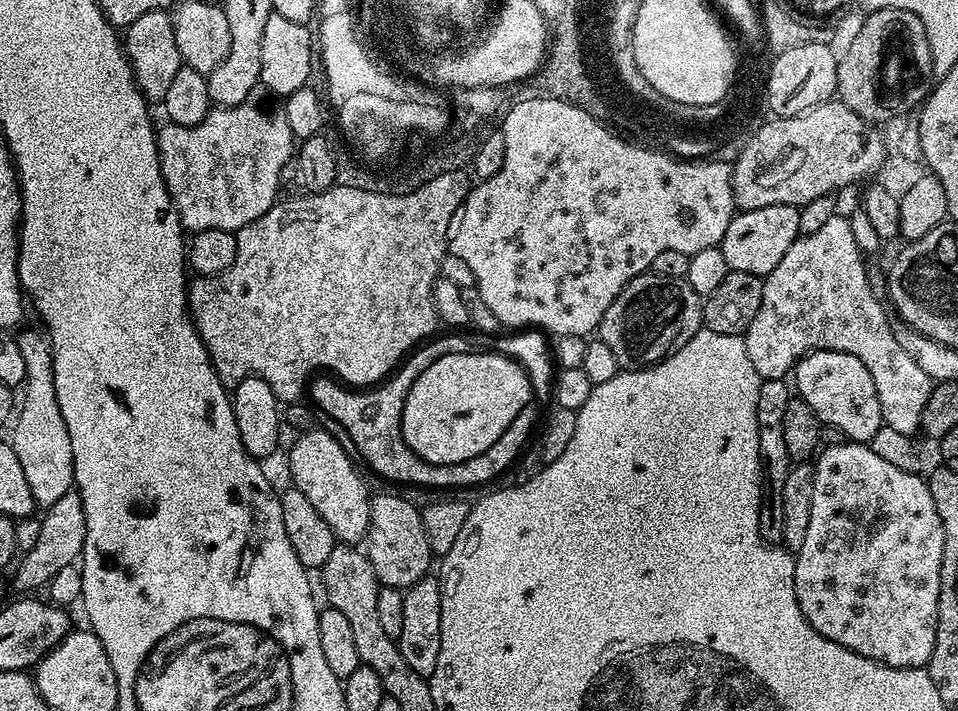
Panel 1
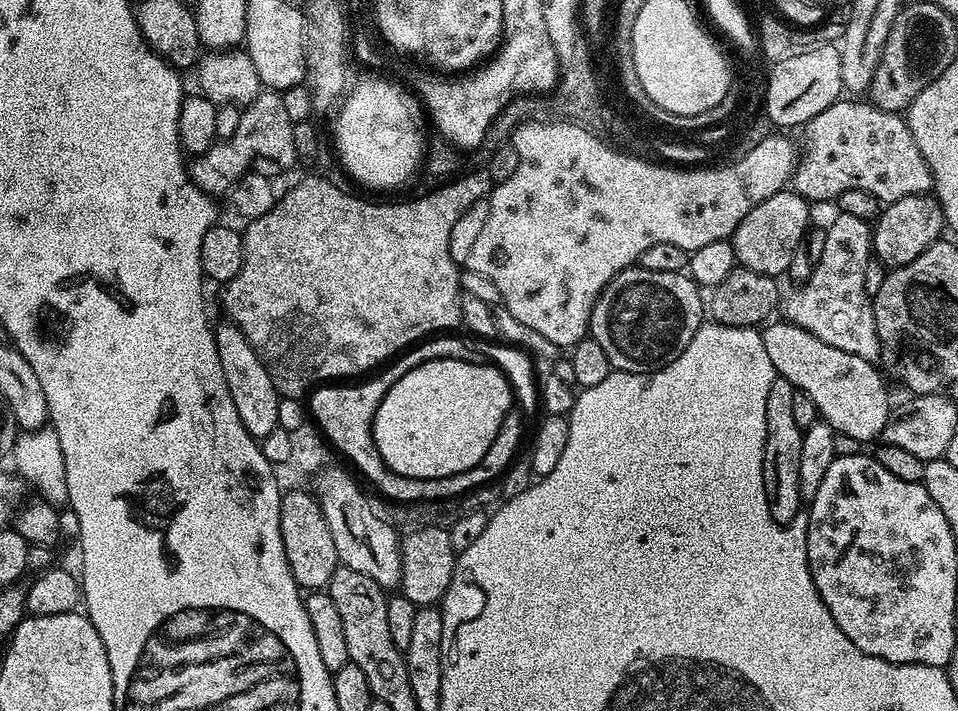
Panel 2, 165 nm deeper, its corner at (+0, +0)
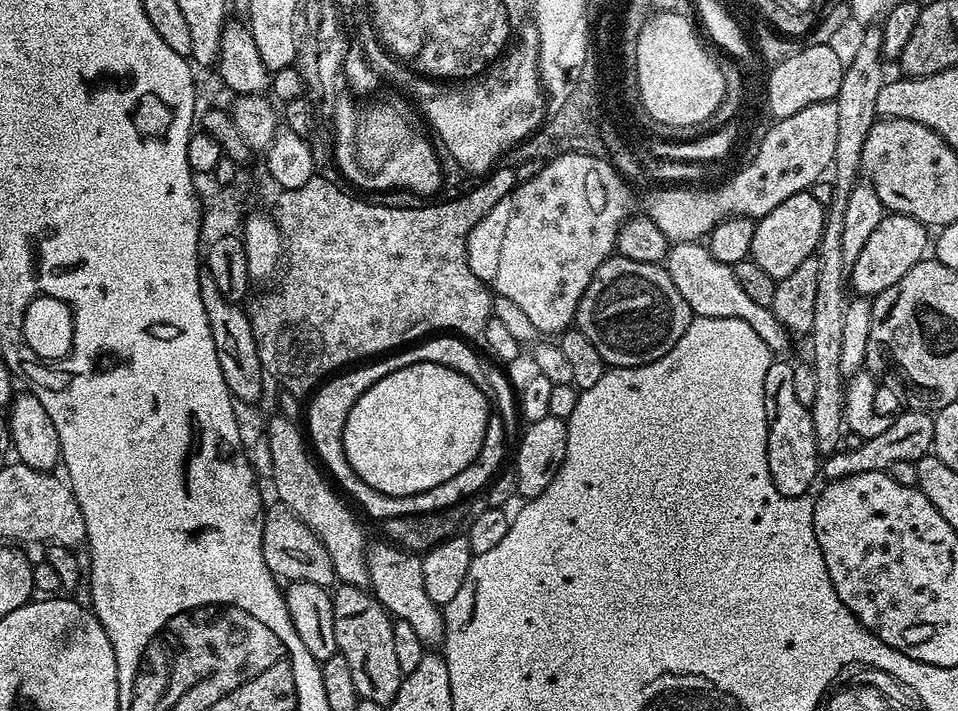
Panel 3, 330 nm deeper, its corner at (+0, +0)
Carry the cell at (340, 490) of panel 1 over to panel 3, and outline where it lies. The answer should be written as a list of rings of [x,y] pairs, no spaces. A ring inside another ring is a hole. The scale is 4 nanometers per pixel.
[[[379,543],[367,549],[368,583],[372,595],[389,616],[411,626],[426,646],[443,645],[444,614],[441,605],[430,602],[430,594],[426,594],[426,588],[422,586],[421,557],[394,544]]]

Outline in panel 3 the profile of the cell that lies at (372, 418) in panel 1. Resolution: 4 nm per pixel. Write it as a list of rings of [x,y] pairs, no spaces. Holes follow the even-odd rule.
[[[432,334],[419,342],[413,343],[411,346],[405,347],[403,350],[393,351],[383,358],[372,358],[359,366],[337,371],[335,375],[325,379],[311,393],[310,399],[307,401],[309,404],[306,439],[311,451],[315,453],[319,463],[326,469],[327,475],[335,481],[339,491],[361,513],[364,511],[366,515],[373,516],[377,522],[383,522],[390,518],[409,516],[410,514],[441,512],[444,508],[454,507],[455,504],[464,504],[467,501],[467,496],[477,495],[485,491],[485,488],[480,485],[480,476],[454,474],[454,478],[446,478],[446,482],[413,496],[387,496],[378,490],[374,490],[374,486],[366,486],[366,482],[362,482],[362,478],[358,478],[358,474],[352,469],[350,462],[346,458],[346,450],[344,449],[344,427],[354,402],[358,402],[358,398],[362,398],[362,394],[366,394],[366,390],[370,390],[370,386],[374,386],[374,382],[386,378],[386,374],[390,374],[402,366],[410,366],[418,362],[438,362],[438,366],[450,366],[454,370],[461,372],[466,378],[470,378],[470,382],[474,382],[474,386],[486,389],[481,353],[479,351],[476,353],[468,344],[471,343],[467,339],[455,334]]]

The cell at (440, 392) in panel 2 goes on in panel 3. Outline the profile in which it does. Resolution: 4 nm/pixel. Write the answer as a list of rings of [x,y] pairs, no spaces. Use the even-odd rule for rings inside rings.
[[[438,362],[402,366],[374,382],[374,386],[354,402],[344,427],[346,458],[366,486],[374,486],[374,490],[387,496],[413,496],[446,482],[446,478],[454,478],[458,470],[466,470],[466,466],[478,458],[489,415],[490,400],[485,389],[474,386],[474,382],[458,370],[438,366]]]

